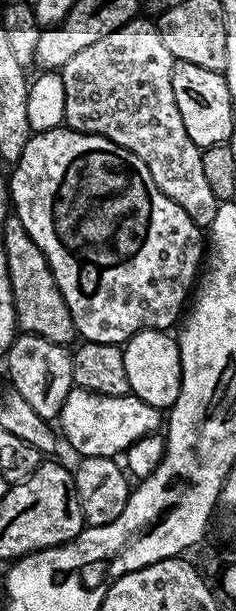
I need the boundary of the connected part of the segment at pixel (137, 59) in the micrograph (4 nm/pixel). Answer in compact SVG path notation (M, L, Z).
M143 18L131 20L124 28L114 34L106 34L106 38L94 42L94 46L86 46L86 50L74 54L74 58L66 62L60 72L64 87L64 124L76 132L110 138L110 142L138 154L138 158L146 162L146 170L150 170L150 178L154 178L162 194L178 202L178 206L190 214L201 230L207 230L214 222L218 201L202 171L202 149L193 142L190 134L186 134L182 114L178 114L178 106L174 102L173 63L170 50L166 50L153 21Z

